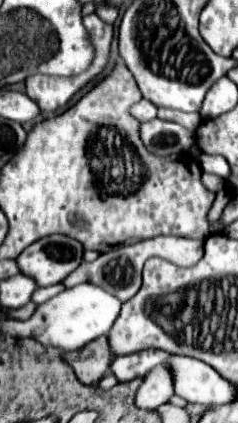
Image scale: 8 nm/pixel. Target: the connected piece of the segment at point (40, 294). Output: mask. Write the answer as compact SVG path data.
M58 283L58 285L50 285L50 287L40 287L40 289L36 289L36 291L32 293L32 303L40 305L40 303L52 299L54 295L58 295L60 291L64 291L64 285L62 285L62 283Z

